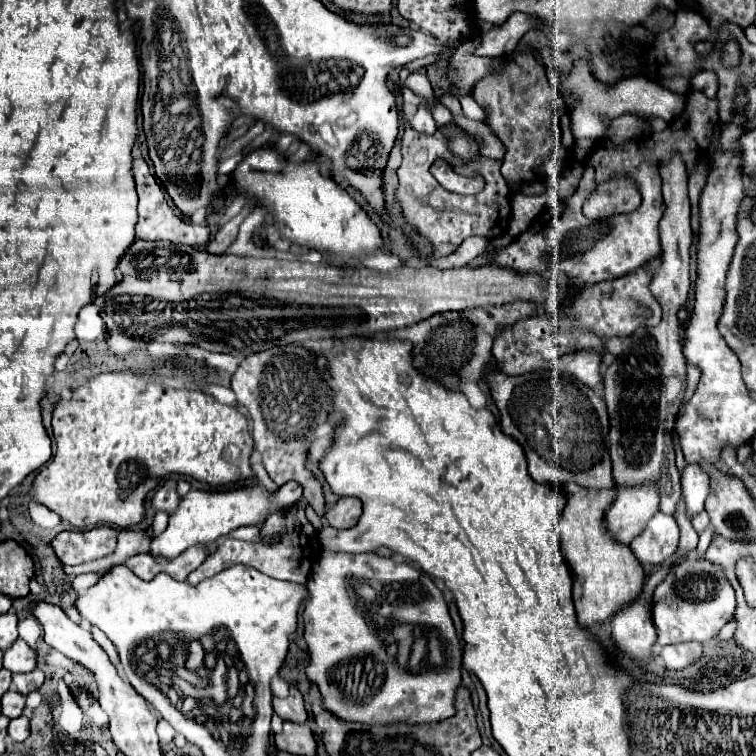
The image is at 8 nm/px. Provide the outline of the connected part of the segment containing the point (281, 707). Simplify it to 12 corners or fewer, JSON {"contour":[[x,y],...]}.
{"contour":[[290,687],[286,699],[274,697],[274,711],[284,721],[308,723],[302,693]]}

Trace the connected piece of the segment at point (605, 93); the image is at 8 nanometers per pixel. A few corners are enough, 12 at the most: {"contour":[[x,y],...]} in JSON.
{"contour":[[578,59],[562,79],[572,133],[600,139],[620,115],[676,119],[684,101],[644,75],[602,83]]}

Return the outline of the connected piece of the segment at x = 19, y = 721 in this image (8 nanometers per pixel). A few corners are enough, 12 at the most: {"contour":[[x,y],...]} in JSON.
{"contour":[[16,717],[8,725],[8,737],[12,741],[28,739],[28,717]]}

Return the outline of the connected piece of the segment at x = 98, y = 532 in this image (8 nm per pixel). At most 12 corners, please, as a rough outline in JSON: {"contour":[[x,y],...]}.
{"contour":[[62,531],[50,547],[65,565],[114,553],[118,531]]}

